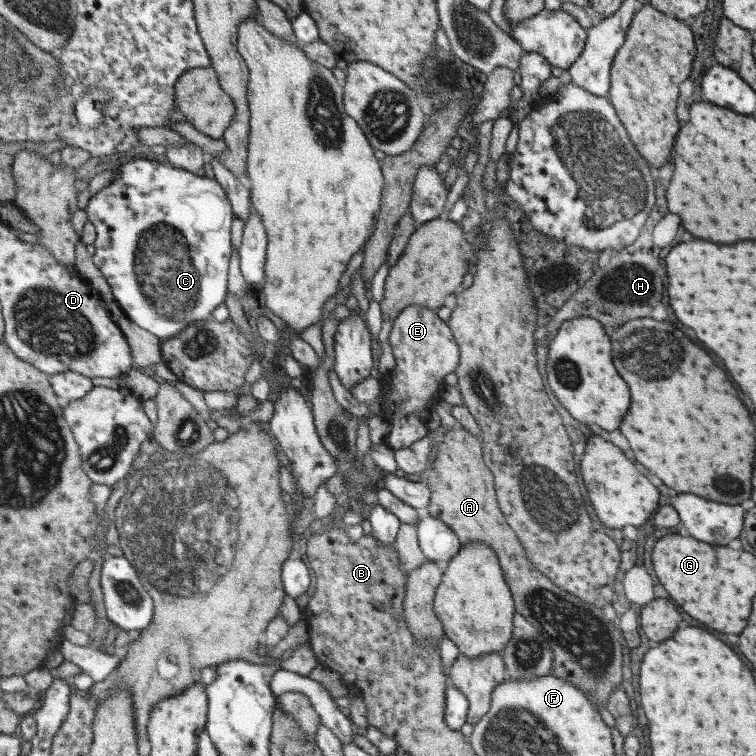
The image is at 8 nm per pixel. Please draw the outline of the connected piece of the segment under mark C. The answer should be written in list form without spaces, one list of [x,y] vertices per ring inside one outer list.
[[[139,159],[129,161],[119,167],[120,177],[110,184],[108,188],[100,190],[92,196],[89,206],[85,208],[88,220],[95,226],[96,240],[94,241],[94,263],[97,268],[105,275],[105,279],[111,286],[116,301],[123,307],[127,316],[134,320],[145,330],[156,334],[161,340],[171,339],[185,330],[190,324],[203,322],[207,319],[213,319],[211,314],[213,310],[223,304],[227,299],[229,290],[229,273],[232,262],[233,242],[231,242],[231,226],[233,226],[234,208],[232,201],[228,197],[225,188],[215,178],[199,176],[194,172],[177,168],[171,163],[156,162],[150,159]]]

